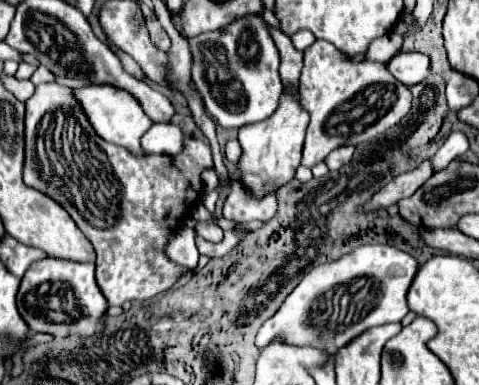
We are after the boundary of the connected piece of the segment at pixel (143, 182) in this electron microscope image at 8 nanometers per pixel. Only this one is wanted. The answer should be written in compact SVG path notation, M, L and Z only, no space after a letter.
M57 82L39 84L35 94L25 102L25 162L23 162L23 182L47 194L57 204L61 204L85 238L93 244L97 252L97 284L107 298L109 306L121 306L127 300L149 300L165 290L169 290L179 276L189 272L185 266L173 264L165 256L165 240L171 230L175 230L189 206L199 200L203 192L201 172L213 166L211 148L199 140L185 140L185 150L177 156L143 156L135 158L121 146L103 142L95 130L89 126L83 110L75 102L71 90Z

